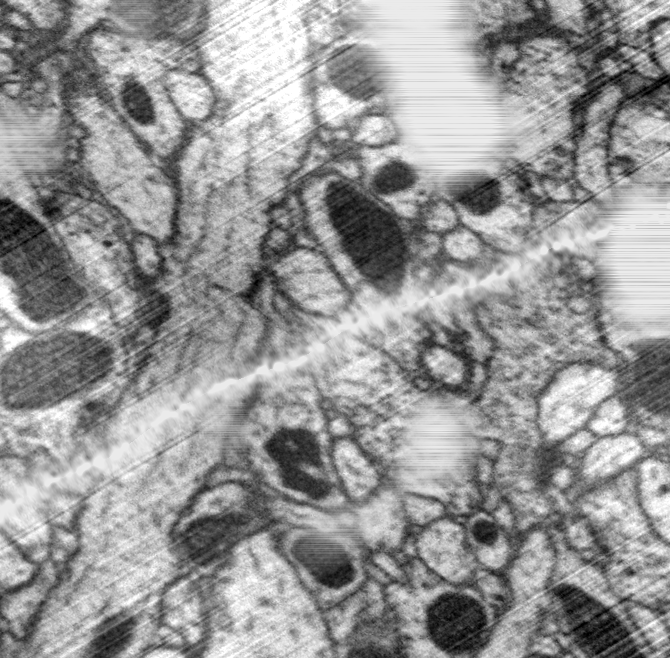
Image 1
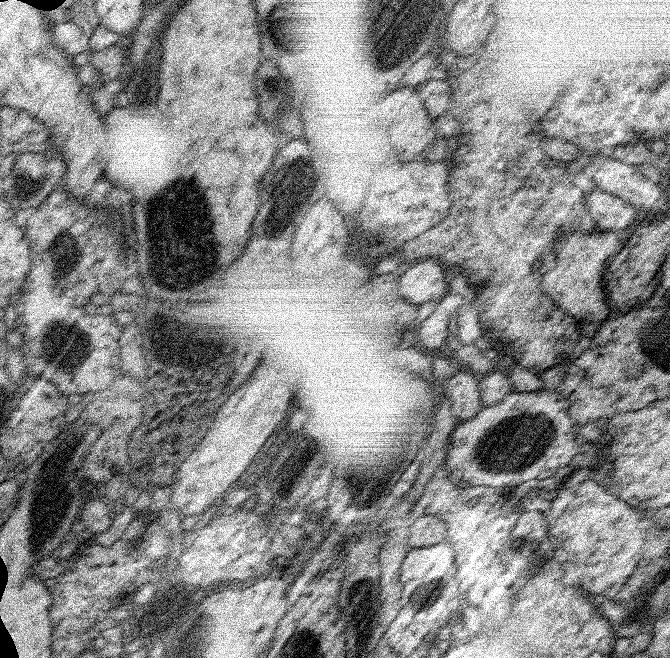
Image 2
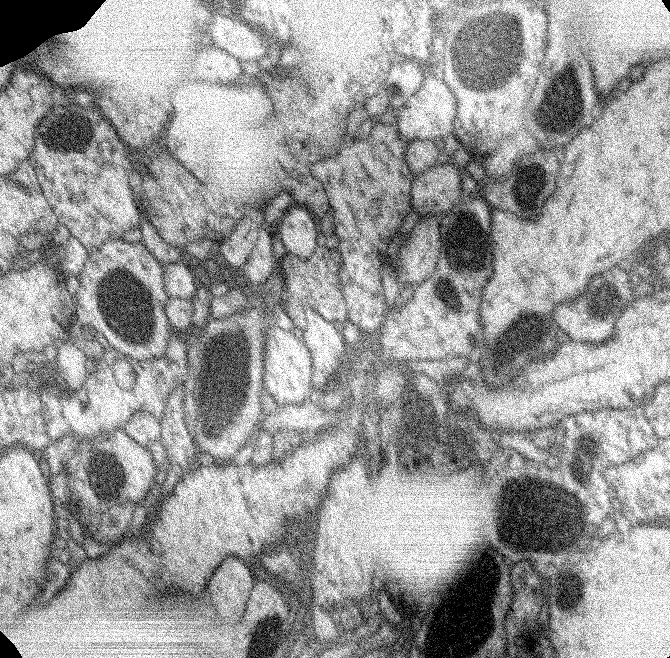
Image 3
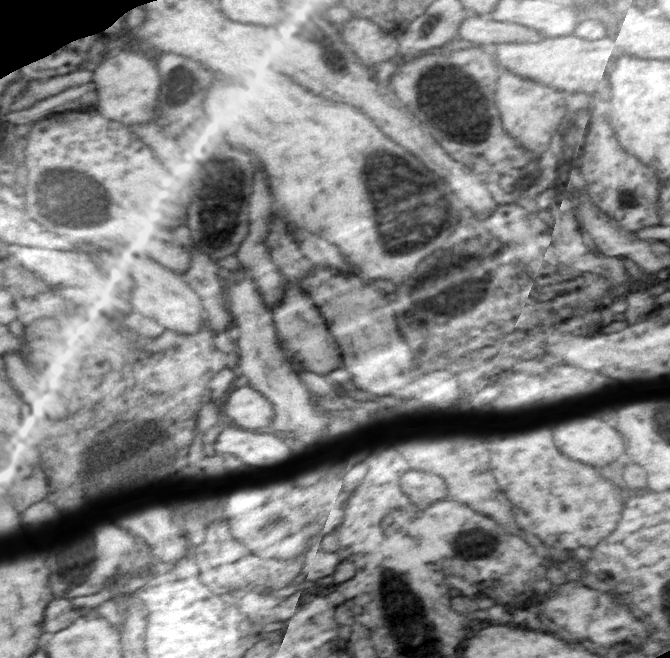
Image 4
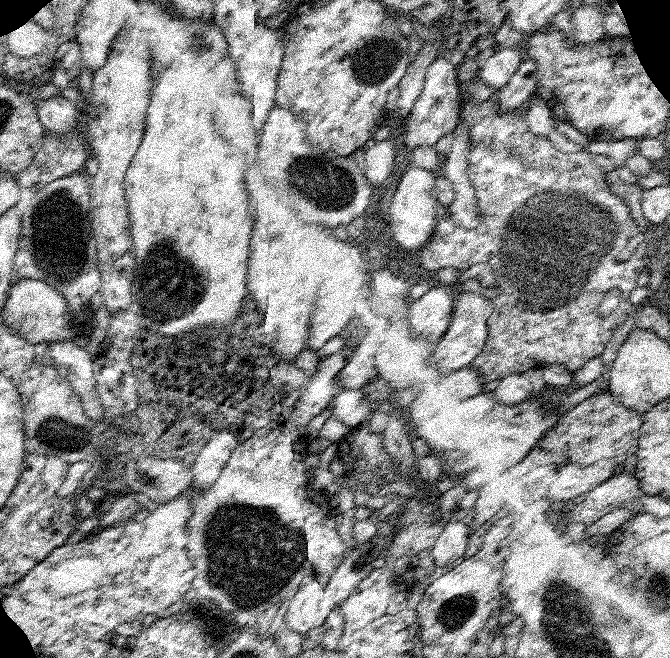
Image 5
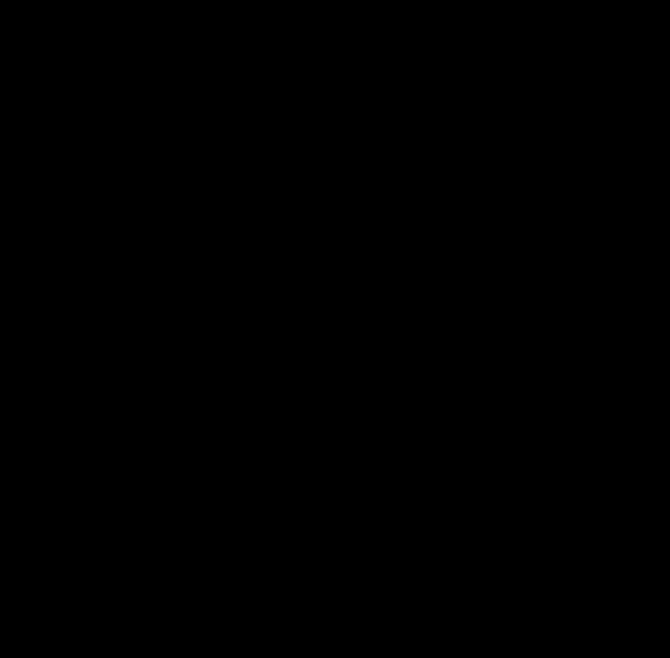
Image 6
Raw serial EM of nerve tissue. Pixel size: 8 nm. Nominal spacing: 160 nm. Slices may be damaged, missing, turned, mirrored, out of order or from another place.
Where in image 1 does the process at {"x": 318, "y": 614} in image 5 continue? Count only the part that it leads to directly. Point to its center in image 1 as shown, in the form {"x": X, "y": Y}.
{"x": 195, "y": 98}

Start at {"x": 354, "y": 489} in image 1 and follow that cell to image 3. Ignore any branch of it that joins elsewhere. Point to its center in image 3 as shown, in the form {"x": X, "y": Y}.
{"x": 419, "y": 256}

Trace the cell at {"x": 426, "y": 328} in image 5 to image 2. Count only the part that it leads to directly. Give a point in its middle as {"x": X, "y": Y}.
{"x": 424, "y": 281}

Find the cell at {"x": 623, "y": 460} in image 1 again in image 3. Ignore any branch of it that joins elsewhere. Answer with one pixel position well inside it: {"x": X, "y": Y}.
{"x": 228, "y": 31}

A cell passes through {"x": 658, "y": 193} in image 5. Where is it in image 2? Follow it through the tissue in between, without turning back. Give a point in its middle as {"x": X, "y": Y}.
{"x": 610, "y": 212}

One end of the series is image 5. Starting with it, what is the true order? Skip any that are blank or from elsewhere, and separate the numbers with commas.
5, 4, 2, 3, 1

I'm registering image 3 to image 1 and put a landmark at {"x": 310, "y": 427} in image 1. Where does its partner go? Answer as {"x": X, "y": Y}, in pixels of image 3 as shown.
{"x": 436, "y": 289}

